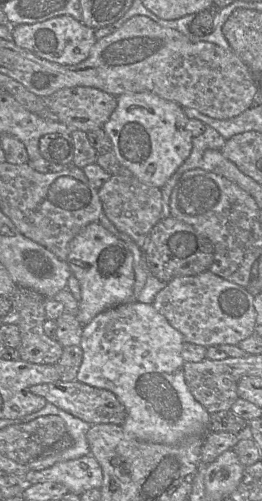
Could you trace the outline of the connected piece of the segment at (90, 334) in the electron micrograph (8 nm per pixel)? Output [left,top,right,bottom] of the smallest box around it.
[76,301,210,445]

